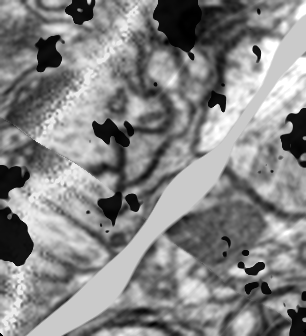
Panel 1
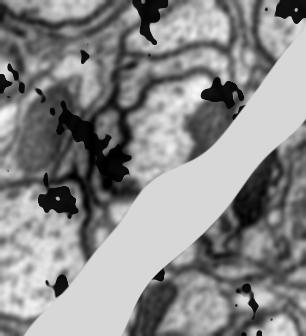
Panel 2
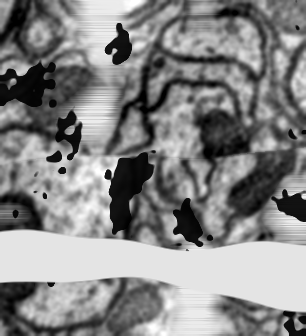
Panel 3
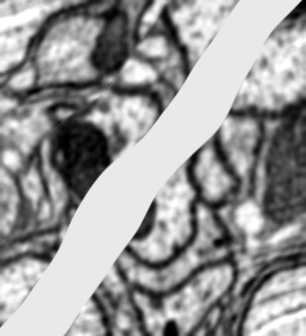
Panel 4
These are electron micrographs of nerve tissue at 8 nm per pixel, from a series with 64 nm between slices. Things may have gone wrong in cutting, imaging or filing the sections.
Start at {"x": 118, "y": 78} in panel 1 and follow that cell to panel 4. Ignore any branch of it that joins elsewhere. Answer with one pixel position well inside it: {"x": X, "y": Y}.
{"x": 107, "y": 153}

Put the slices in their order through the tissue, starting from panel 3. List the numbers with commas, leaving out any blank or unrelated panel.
3, 1, 2, 4

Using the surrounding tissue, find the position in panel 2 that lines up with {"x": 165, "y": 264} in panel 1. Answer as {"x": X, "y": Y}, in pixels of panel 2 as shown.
{"x": 103, "y": 72}

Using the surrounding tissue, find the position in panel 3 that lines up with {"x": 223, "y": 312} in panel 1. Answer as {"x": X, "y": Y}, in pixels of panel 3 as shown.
{"x": 63, "y": 43}

